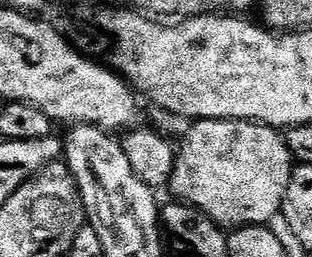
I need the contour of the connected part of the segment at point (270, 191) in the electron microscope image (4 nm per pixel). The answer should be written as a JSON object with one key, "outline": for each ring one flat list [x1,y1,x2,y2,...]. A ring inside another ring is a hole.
{"outline":[[198,119,190,127,193,128,176,148,177,160,168,185,168,190,173,191,172,198,198,207,222,229,272,224,272,219,281,215,295,166,286,136,278,128,251,119]]}

